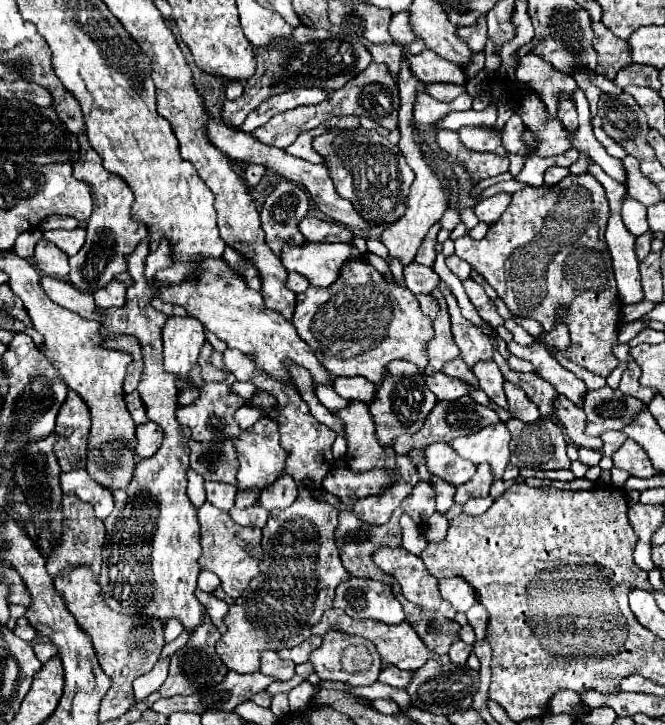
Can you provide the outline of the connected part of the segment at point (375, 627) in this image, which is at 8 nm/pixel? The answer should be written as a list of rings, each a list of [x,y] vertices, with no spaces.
[[[330,608],[328,612],[324,612],[322,620],[318,624],[314,624],[314,634],[326,634],[328,630],[342,630],[342,632],[348,632],[348,634],[356,634],[356,636],[364,636],[368,638],[380,652],[382,656],[382,666],[398,666],[400,670],[418,670],[422,664],[426,664],[428,658],[436,658],[440,662],[446,662],[446,656],[438,656],[434,652],[430,652],[422,640],[418,638],[418,634],[414,632],[412,624],[410,622],[402,622],[398,626],[388,626],[388,624],[380,624],[378,620],[354,620],[350,616],[346,616],[342,610],[338,608]]]

